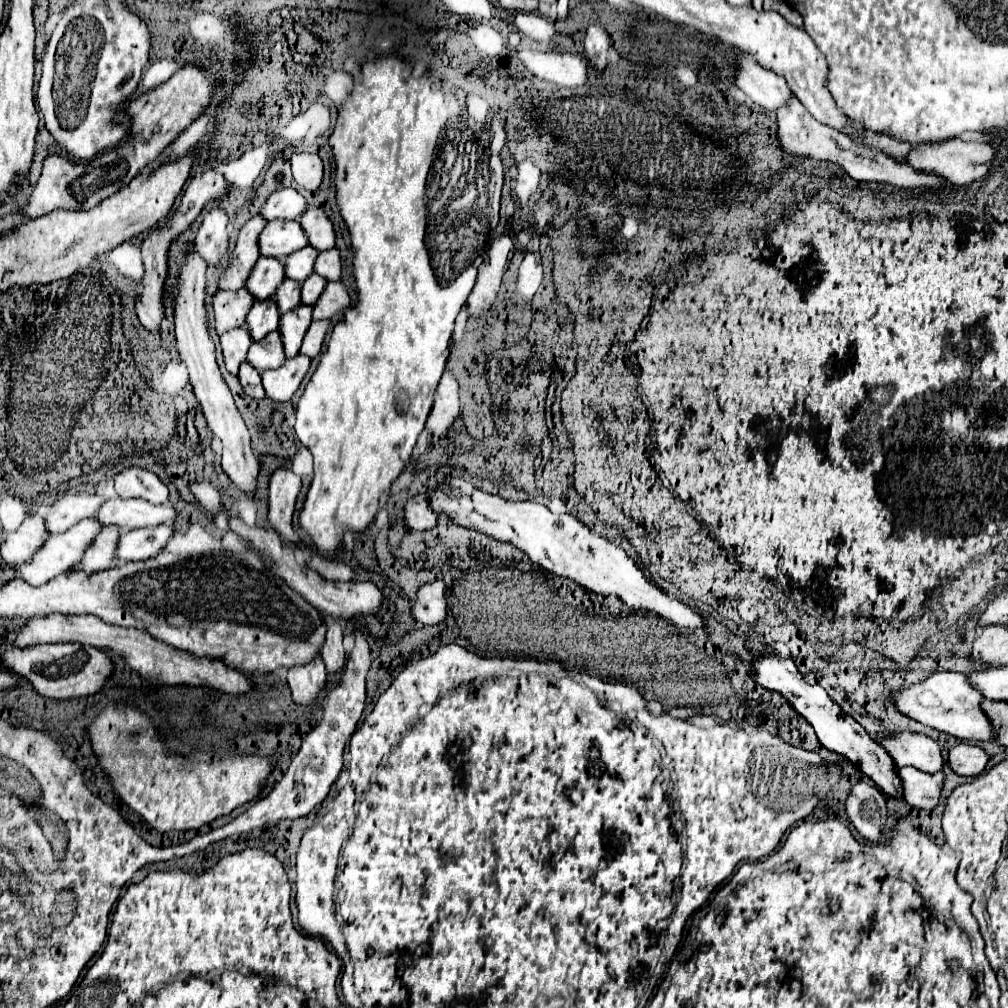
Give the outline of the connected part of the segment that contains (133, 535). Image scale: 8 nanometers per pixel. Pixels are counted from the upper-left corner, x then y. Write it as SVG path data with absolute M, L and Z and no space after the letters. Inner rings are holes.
M161 524L155 528L127 530L119 538L117 558L123 562L129 560L147 560L163 552L169 538L175 534L173 524Z

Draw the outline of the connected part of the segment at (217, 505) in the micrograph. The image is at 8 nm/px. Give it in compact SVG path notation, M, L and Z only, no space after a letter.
M197 482L191 486L191 492L197 496L197 500L215 516L221 510L221 494L211 482Z

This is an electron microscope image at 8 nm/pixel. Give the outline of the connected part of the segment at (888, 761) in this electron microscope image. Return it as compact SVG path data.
M769 652L761 658L757 658L753 662L753 668L751 668L757 676L757 682L769 690L777 690L779 694L783 694L793 706L795 710L805 718L809 720L809 724L815 728L817 736L819 736L819 742L831 750L831 752L837 752L841 756L845 756L849 762L853 762L855 766L859 766L859 770L863 770L863 774L867 774L879 788L885 796L889 798L903 798L903 782L897 774L897 766L893 762L893 758L879 746L875 744L869 734L863 730L863 726L849 714L845 714L829 696L827 692L821 688L821 686L811 686L807 684L799 670L795 668L793 660L791 658L783 658L775 652Z

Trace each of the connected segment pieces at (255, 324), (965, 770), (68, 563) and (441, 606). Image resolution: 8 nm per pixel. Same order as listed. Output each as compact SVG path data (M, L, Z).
M273 298L269 300L257 300L247 316L247 326L249 326L249 332L253 336L253 340L261 340L265 338L269 332L277 330L279 328L279 308L275 304Z
M957 744L955 748L949 750L949 762L951 768L961 774L961 776L977 776L985 770L989 756L983 748L979 746L969 746L969 744Z
M87 518L63 534L51 534L47 544L43 544L31 562L17 566L21 576L29 584L39 586L63 572L69 572L75 564L81 562L85 550L91 546L101 528L103 526L99 520Z
M443 580L423 584L413 600L413 616L421 624L441 624L447 618L447 586Z

